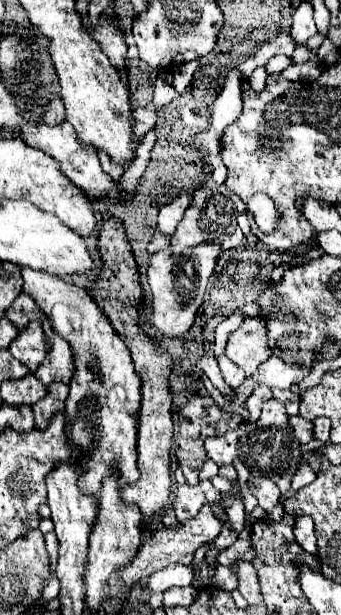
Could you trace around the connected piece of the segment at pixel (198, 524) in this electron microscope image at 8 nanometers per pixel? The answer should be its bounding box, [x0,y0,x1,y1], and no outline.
[109,507,221,599]

